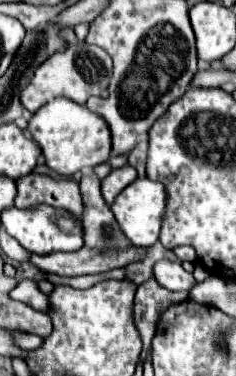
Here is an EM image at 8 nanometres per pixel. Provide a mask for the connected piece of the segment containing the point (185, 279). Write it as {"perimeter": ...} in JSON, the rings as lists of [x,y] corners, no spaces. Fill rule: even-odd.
{"perimeter":[[[161,259],[153,265],[153,277],[161,287],[167,287],[169,291],[189,291],[195,285],[195,279],[191,273],[187,273],[181,263]]]}

